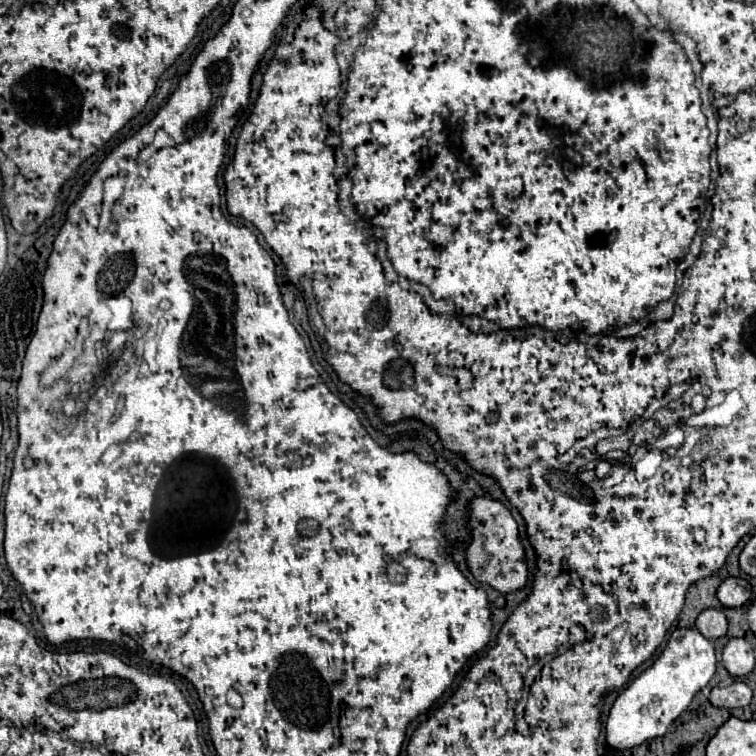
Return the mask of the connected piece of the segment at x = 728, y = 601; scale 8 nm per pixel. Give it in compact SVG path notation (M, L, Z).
M726 578L718 586L718 600L726 608L744 606L752 596L752 586L744 578Z

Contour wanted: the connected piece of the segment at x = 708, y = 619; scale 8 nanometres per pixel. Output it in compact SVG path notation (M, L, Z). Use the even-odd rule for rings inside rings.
M704 610L704 612L700 612L700 616L696 620L696 628L698 628L698 632L702 632L702 636L712 640L712 638L720 638L726 634L728 622L726 622L726 616L722 610Z

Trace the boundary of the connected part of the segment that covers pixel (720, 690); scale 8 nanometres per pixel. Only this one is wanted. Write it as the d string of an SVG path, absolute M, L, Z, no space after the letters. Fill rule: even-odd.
M734 682L730 686L716 686L710 692L710 702L718 708L744 708L752 700L752 690L744 682Z

